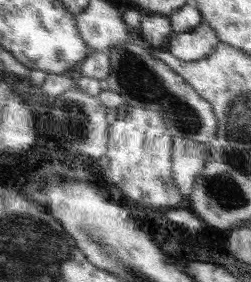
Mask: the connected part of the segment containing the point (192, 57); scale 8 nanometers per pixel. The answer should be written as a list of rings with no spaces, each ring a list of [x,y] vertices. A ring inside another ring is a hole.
[[[202,22],[189,32],[173,33],[166,50],[178,60],[192,62],[210,56],[219,42],[215,30]]]

